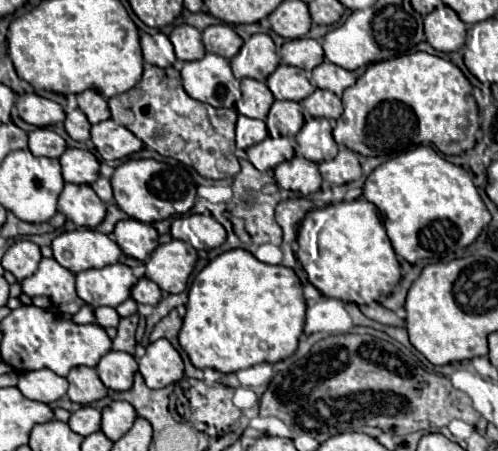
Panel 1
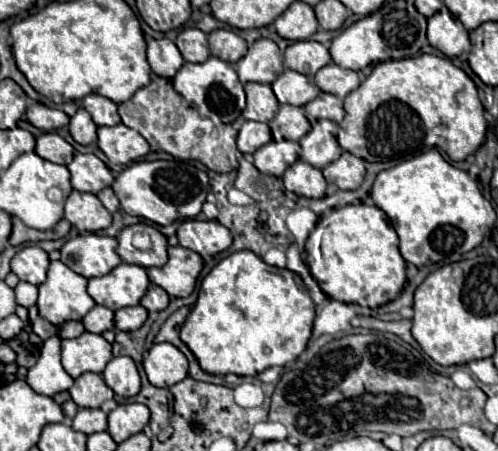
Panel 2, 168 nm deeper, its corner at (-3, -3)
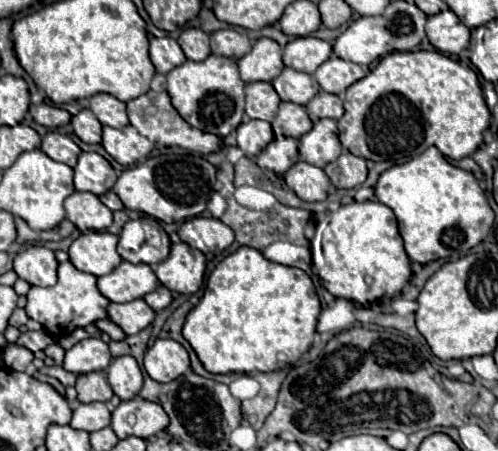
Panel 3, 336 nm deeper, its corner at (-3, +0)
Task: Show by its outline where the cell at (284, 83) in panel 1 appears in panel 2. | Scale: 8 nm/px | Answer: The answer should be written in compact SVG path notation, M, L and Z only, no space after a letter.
M286 69L272 83L272 89L274 89L278 101L288 103L288 105L306 105L320 93L320 89L306 75L292 71L292 69Z

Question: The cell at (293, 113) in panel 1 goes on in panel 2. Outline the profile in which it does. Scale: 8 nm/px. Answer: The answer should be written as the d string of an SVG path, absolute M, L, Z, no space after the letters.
M280 105L274 123L280 127L284 139L290 141L298 141L302 135L310 131L310 123L304 115L304 107L296 107L296 105Z

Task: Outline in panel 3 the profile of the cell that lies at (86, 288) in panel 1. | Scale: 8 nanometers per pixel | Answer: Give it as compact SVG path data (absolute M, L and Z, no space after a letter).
M122 260L118 268L110 274L98 278L98 290L110 302L130 302L144 298L148 292L156 290L158 278L148 264L130 264Z

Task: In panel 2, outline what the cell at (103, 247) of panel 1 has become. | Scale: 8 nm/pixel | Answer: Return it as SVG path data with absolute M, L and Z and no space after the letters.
M78 235L62 245L60 261L86 279L102 277L122 263L116 247L116 239L108 235Z

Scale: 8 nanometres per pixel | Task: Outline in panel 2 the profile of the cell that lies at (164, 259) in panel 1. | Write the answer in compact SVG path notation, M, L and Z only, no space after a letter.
M168 247L168 263L150 267L148 277L172 297L188 297L202 271L202 257L186 247Z

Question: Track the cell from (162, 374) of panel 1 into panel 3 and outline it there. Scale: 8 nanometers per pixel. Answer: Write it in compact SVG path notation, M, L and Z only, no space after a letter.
M158 338L144 356L144 368L156 382L172 382L190 368L188 352L176 340Z

